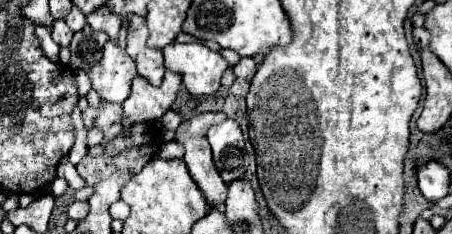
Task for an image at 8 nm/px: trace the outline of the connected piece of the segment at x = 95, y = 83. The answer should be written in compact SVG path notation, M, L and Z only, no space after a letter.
M108 41L104 45L104 57L88 73L92 89L108 103L122 103L130 95L132 79L136 77L134 61L120 45Z

